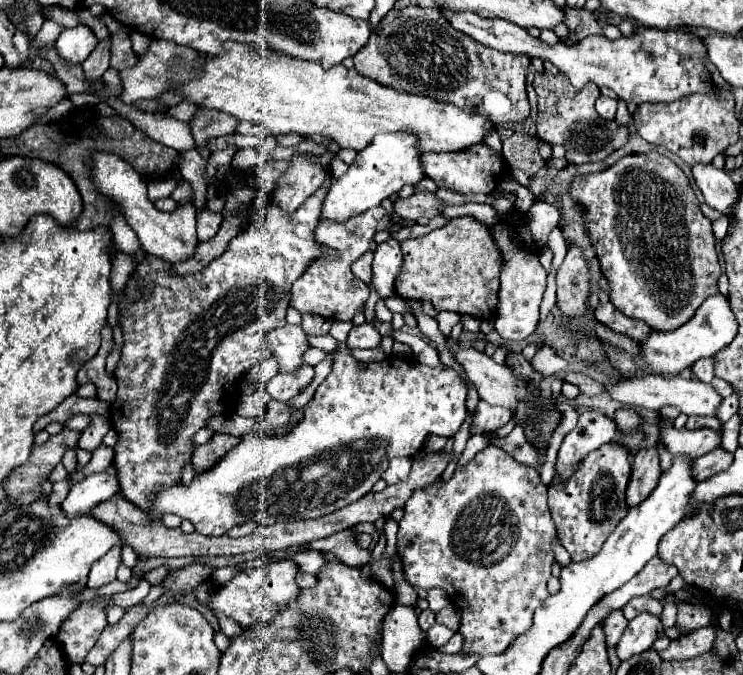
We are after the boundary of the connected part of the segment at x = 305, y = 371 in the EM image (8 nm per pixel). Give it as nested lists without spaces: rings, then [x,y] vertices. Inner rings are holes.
[[[301,365],[293,373],[277,373],[269,381],[267,391],[277,401],[289,401],[289,399],[297,397],[305,387],[309,387],[311,381],[313,381],[313,367]]]

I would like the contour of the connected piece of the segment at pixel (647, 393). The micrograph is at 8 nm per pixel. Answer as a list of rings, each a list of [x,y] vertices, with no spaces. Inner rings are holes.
[[[639,377],[639,379],[625,379],[617,385],[605,387],[615,401],[631,405],[631,407],[647,407],[647,409],[661,409],[663,405],[673,405],[681,409],[685,415],[705,415],[715,417],[723,397],[707,383],[697,379],[681,379],[681,377]]]

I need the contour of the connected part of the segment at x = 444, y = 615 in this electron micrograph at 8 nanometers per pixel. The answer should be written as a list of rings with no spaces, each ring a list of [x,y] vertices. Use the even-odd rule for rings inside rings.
[[[447,605],[445,609],[441,609],[441,611],[437,613],[437,623],[445,623],[449,629],[459,631],[461,615],[459,615],[459,611],[457,611],[453,605]]]

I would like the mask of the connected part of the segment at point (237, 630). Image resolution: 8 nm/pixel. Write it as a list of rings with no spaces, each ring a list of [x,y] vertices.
[[[219,617],[219,625],[221,625],[221,633],[225,633],[229,639],[235,639],[243,633],[239,625],[233,625],[233,621],[225,621],[225,617]]]

